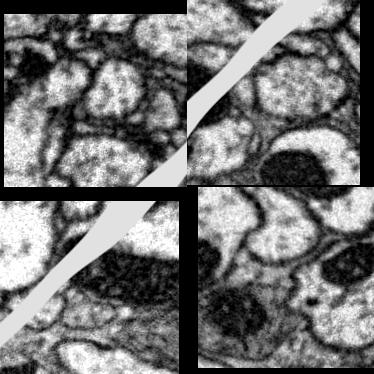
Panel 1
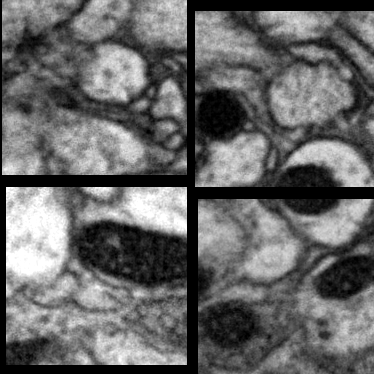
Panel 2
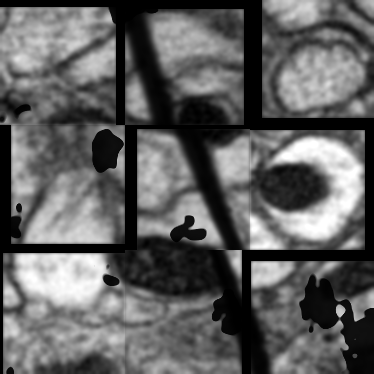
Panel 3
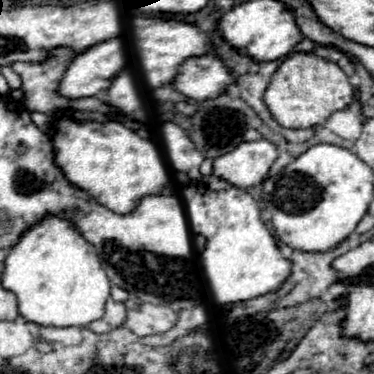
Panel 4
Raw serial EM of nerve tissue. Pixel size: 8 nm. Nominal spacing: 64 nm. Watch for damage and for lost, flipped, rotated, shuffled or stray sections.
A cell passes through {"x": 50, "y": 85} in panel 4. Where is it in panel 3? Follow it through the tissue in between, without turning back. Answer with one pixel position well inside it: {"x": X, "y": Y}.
{"x": 45, "y": 28}

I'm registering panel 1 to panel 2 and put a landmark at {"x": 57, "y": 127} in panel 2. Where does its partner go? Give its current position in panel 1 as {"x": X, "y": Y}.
{"x": 58, "y": 147}

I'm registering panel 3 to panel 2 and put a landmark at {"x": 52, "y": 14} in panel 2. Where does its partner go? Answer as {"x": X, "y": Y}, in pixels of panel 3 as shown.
{"x": 85, "y": 36}

